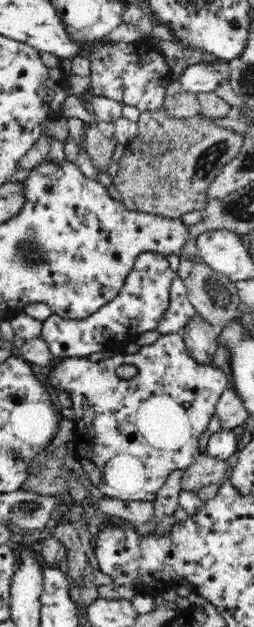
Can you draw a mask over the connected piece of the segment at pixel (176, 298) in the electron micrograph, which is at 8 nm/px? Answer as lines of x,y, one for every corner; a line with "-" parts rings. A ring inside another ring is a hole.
175,274
170,285
170,304
160,319
157,330
164,335
180,333
196,314
195,308
190,304
185,283

